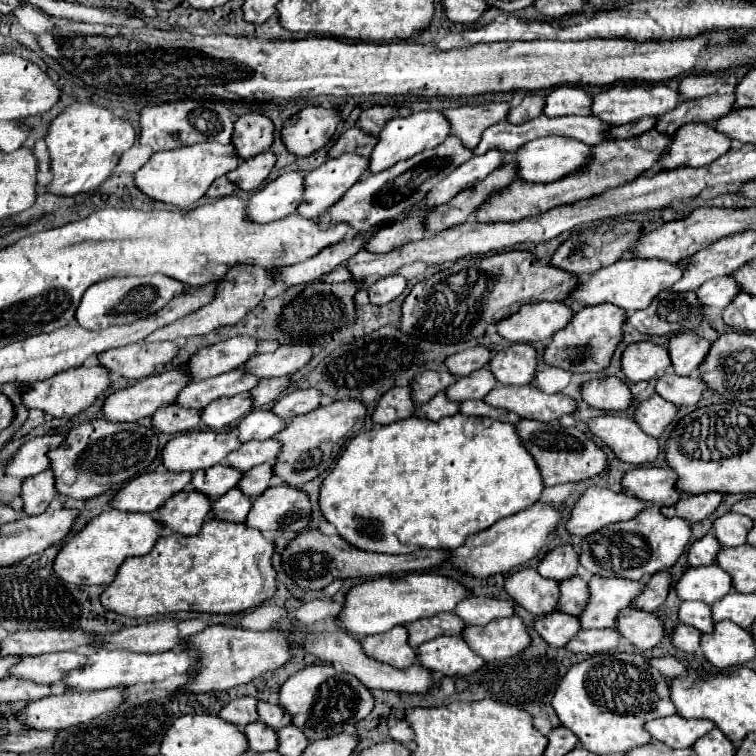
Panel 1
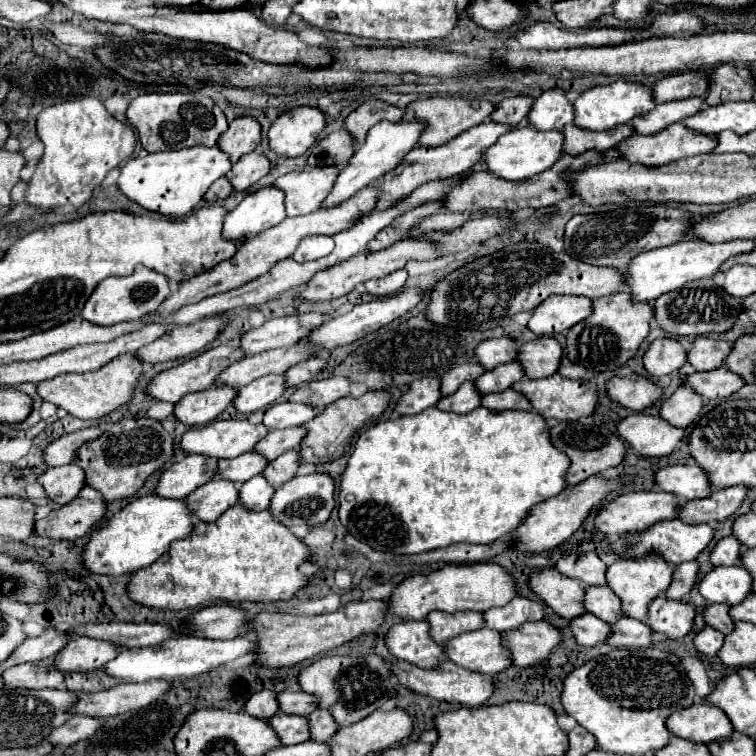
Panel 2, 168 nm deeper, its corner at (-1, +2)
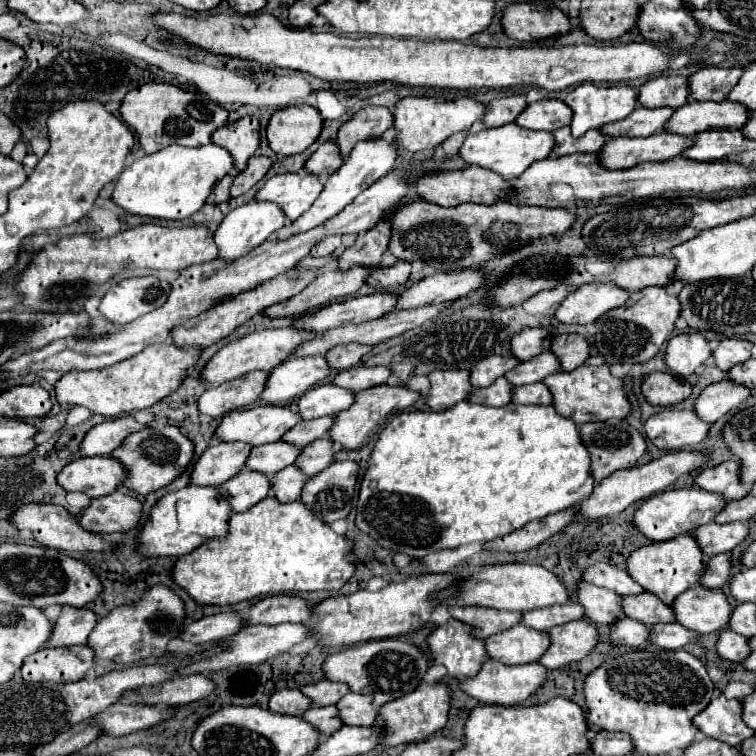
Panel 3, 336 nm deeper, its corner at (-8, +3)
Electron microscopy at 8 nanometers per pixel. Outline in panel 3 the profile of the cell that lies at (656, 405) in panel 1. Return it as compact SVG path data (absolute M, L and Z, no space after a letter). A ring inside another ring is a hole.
M719 381L711 383L697 399L695 411L707 419L707 423L715 423L727 413L733 413L739 409L743 401L747 401L753 395L753 389L741 383L733 381Z

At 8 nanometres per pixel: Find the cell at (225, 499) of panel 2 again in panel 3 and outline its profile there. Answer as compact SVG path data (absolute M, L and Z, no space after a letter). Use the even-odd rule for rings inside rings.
M243 469L235 477L231 477L227 483L223 483L221 491L223 495L227 495L227 499L231 499L233 511L237 513L247 511L249 507L253 507L255 503L259 503L261 499L269 495L271 477L251 469Z

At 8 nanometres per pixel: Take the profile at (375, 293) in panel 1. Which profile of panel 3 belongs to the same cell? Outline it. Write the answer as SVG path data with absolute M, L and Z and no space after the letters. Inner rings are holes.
M397 259L393 265L379 265L371 271L371 275L367 277L367 283L373 289L389 289L389 287L399 287L407 281L411 273L411 263Z

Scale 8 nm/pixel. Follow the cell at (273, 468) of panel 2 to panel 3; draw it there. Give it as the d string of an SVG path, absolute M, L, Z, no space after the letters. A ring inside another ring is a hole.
M321 437L313 443L309 443L301 455L299 455L299 467L303 467L303 473L307 477L313 477L321 473L325 467L333 463L333 441L329 437Z

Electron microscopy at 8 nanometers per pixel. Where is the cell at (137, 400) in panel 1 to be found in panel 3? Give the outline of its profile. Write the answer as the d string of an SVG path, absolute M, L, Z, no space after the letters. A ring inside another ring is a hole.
M283 327L283 329L263 329L263 331L255 331L249 333L229 345L225 345L205 367L203 371L203 381L209 381L211 385L219 385L223 381L231 381L235 377L241 377L245 373L257 371L257 369L265 369L271 371L273 367L277 367L279 363L283 363L283 359L289 359L293 355L293 351L301 345L307 343L311 339L315 339L317 333L313 331L305 331L305 329L295 329L295 327Z

